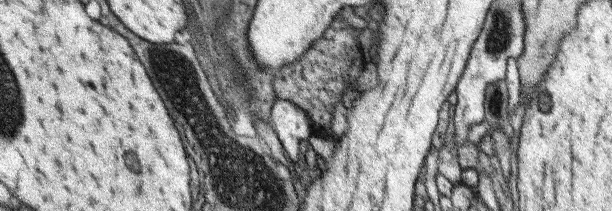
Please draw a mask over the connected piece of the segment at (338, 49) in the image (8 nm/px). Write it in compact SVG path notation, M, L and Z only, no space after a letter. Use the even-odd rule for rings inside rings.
M346 20L334 21L334 25L330 25L330 33L326 33L326 37L322 37L310 53L273 72L272 85L276 98L300 106L310 118L313 133L318 136L329 137L328 123L334 103L338 103L342 89L346 89L344 85L355 85L356 78L361 74L363 61L360 59L359 33L360 29L354 29Z

